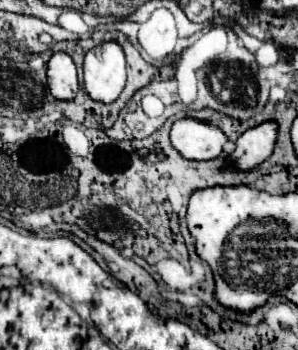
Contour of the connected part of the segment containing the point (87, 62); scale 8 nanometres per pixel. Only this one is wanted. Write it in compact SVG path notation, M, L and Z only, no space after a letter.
M116 40L94 46L84 56L84 88L90 98L114 102L126 82L126 58Z

